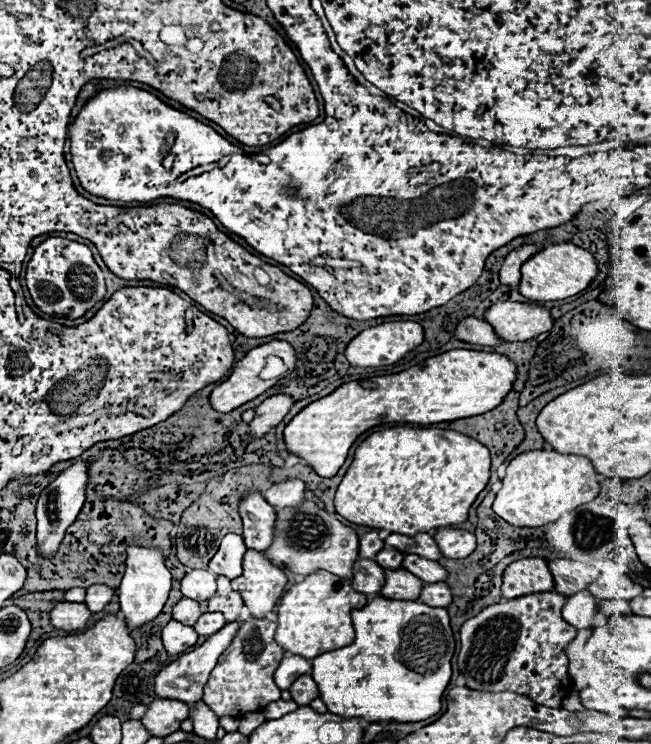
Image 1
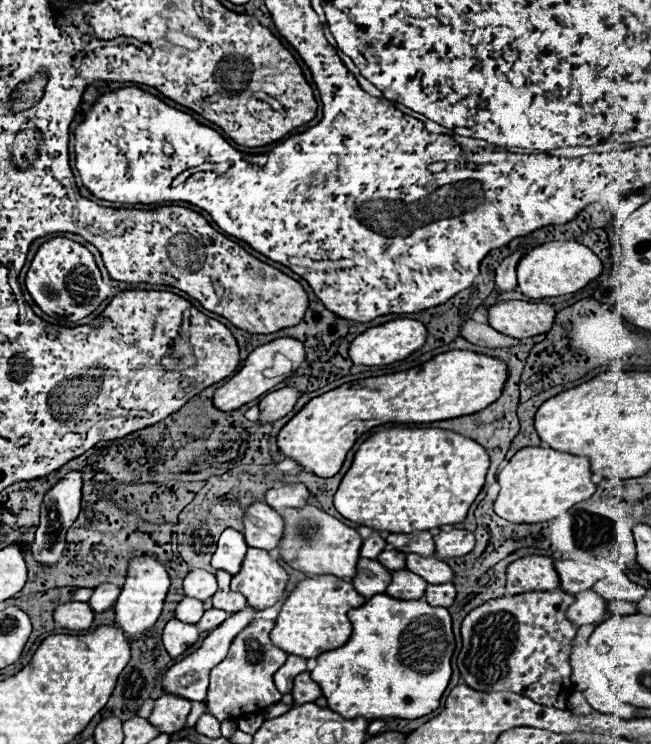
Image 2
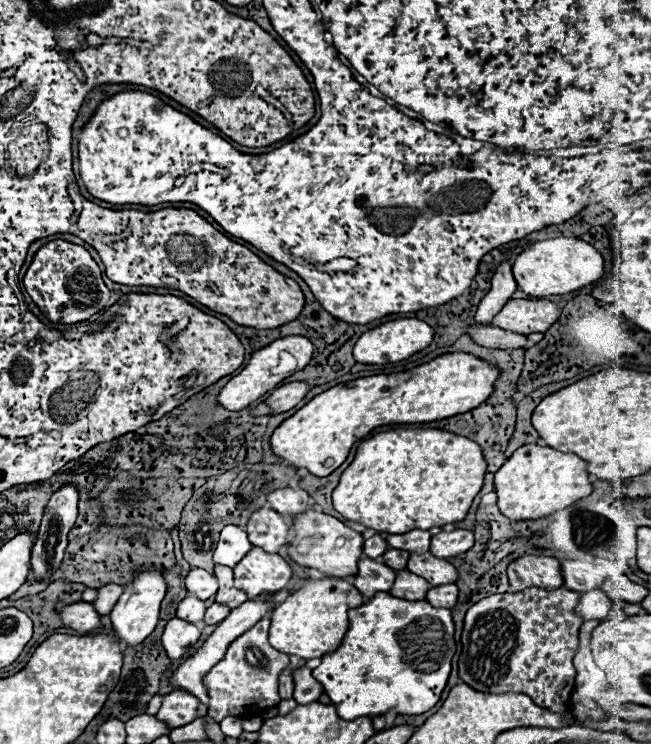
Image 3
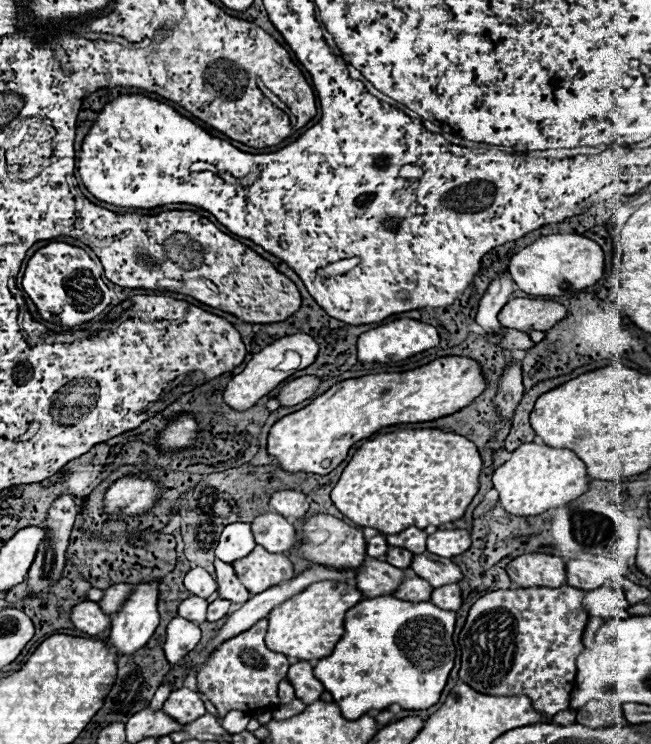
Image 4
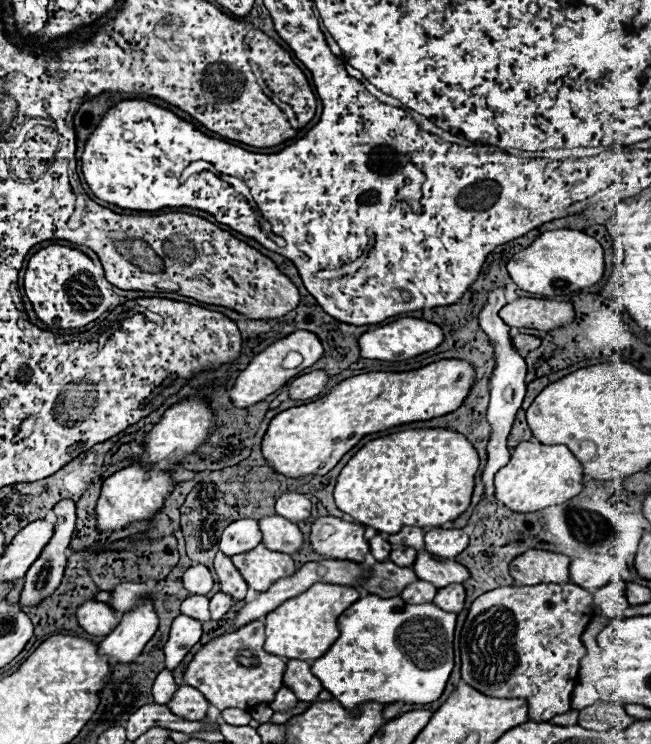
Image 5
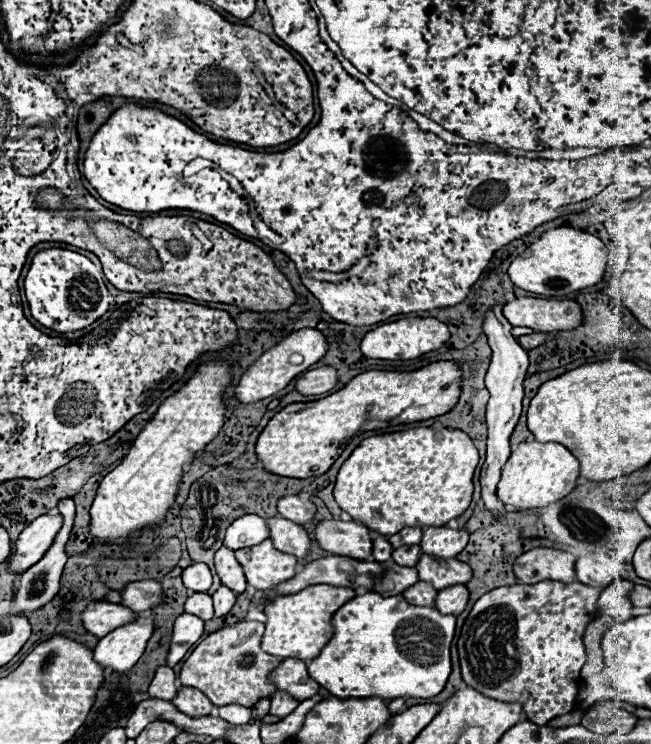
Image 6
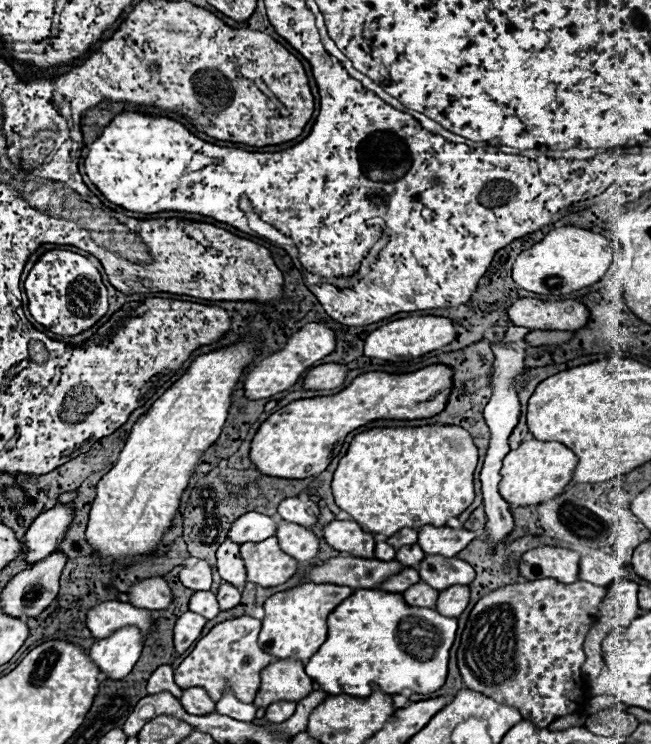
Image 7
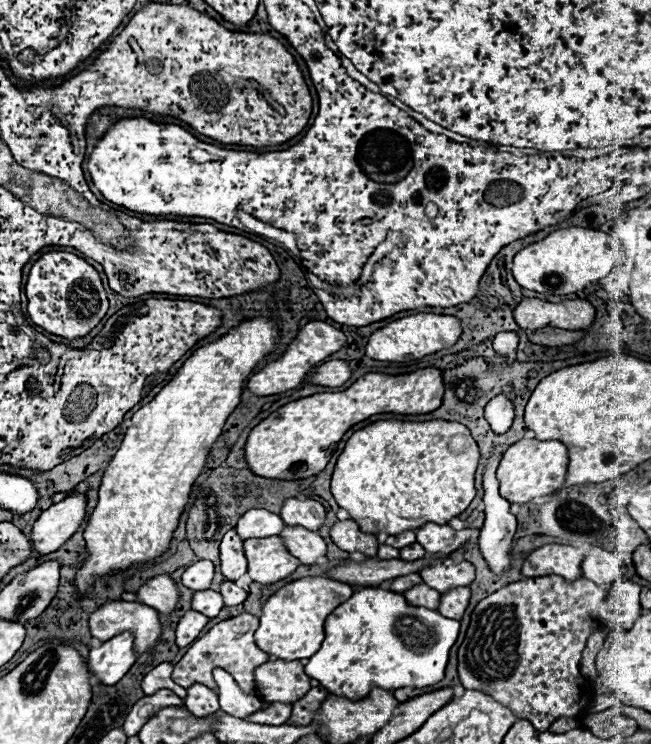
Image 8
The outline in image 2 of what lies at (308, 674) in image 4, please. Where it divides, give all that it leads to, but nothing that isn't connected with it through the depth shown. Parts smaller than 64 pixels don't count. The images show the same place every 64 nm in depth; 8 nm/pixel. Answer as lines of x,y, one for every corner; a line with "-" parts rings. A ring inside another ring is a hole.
302,672
294,678
294,702
296,704
306,704
314,702
316,698
322,696
320,686
310,678
310,672

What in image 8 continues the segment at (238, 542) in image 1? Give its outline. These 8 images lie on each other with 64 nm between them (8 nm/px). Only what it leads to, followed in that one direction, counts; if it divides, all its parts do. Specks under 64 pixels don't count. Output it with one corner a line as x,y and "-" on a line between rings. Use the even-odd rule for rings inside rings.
252,508
238,520
236,530
240,530
240,536
244,540
266,538
266,536
278,536
284,530
284,522
280,514
274,514
264,508

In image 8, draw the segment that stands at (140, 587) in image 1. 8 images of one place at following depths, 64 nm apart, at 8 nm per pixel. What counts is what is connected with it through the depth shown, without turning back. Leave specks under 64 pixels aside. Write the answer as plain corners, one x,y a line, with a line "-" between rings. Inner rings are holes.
124,632
90,650
88,668
104,686
114,686
136,662
132,642
134,636

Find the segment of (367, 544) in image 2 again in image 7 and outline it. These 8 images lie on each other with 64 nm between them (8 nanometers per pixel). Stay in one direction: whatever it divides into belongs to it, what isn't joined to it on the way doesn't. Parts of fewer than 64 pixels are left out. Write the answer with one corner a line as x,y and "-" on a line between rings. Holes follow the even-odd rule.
378,542
378,544
376,544
374,558
380,558
380,560
394,560
394,558
396,558
396,550
394,550
392,546
388,546
386,542

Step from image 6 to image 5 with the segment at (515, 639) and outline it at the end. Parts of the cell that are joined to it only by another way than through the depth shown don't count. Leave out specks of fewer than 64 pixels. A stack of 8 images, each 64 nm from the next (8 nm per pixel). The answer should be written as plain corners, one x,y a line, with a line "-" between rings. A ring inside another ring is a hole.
572,582
568,584
536,584
536,586
502,586
496,590
490,590
482,596
478,596
472,606
470,606
470,614
464,622
462,634
460,634
460,658
462,658
462,680
466,684
470,684
472,688
476,688
478,692
492,696
492,698
524,698
528,702
528,716
534,722
546,722
558,714
564,714
570,710
570,698
572,692
576,688
578,682
578,670
580,670
580,660
586,654
584,646
582,646
582,632
588,626
588,622
594,618
594,604
592,604
592,592
576,586

